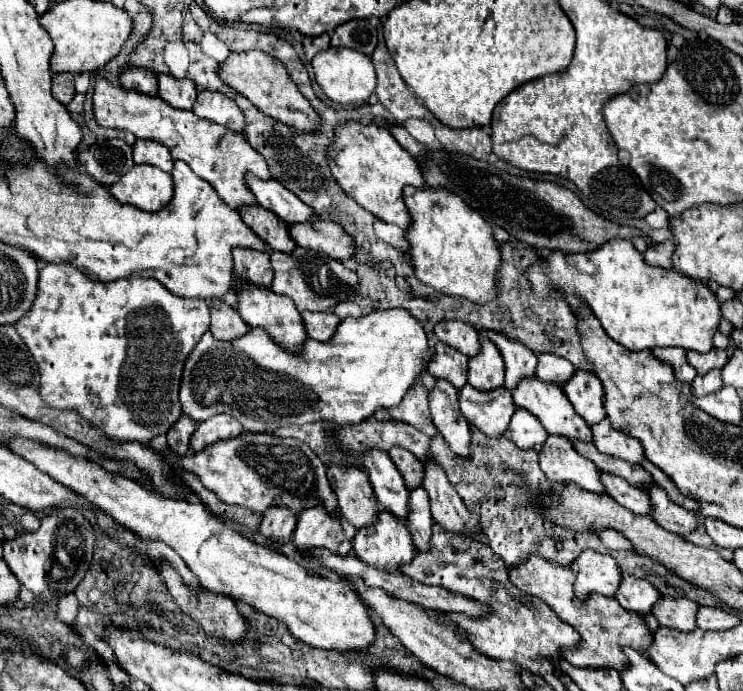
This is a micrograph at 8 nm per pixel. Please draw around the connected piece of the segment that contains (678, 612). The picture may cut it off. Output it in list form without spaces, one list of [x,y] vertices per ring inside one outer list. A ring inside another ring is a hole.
[[[662,598],[652,614],[658,618],[660,626],[664,628],[676,628],[682,632],[696,630],[696,614],[698,614],[700,604],[696,604],[690,598]]]

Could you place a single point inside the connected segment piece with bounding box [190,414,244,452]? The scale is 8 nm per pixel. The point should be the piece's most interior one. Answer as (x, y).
(222, 427)

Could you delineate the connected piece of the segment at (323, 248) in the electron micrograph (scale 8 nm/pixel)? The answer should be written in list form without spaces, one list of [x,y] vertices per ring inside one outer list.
[[[314,220],[314,222],[304,222],[304,224],[292,224],[290,226],[290,236],[294,238],[294,242],[302,248],[312,248],[320,254],[326,254],[334,260],[354,260],[356,254],[356,244],[352,240],[352,236],[348,236],[348,232],[344,232],[344,228],[340,228],[340,224],[332,224],[330,220]]]

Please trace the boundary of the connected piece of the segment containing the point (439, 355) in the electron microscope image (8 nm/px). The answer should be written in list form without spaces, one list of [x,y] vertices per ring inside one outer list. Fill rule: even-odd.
[[[438,342],[434,348],[434,356],[428,362],[426,370],[434,378],[444,378],[448,380],[454,388],[462,388],[468,382],[468,356],[460,354],[454,348],[448,348],[446,344]]]

